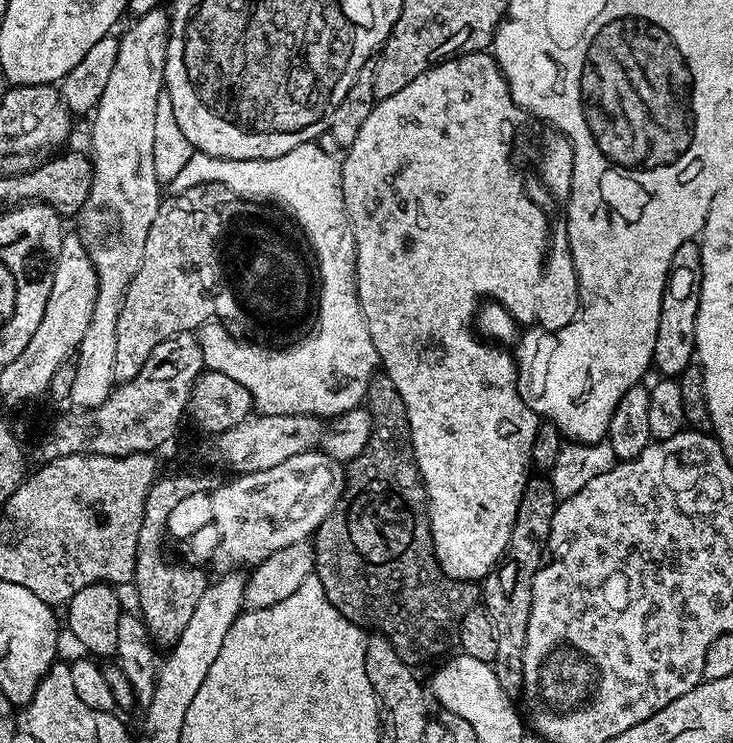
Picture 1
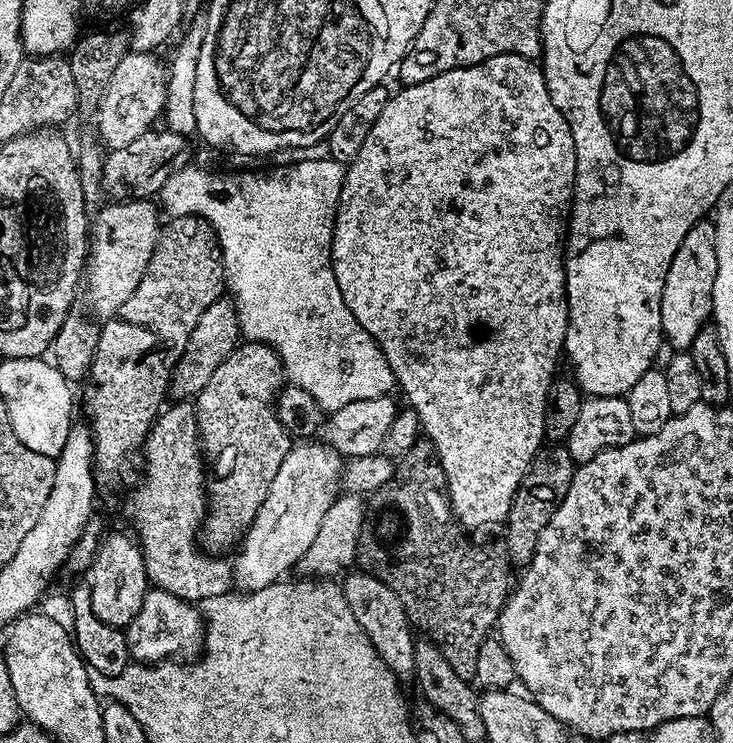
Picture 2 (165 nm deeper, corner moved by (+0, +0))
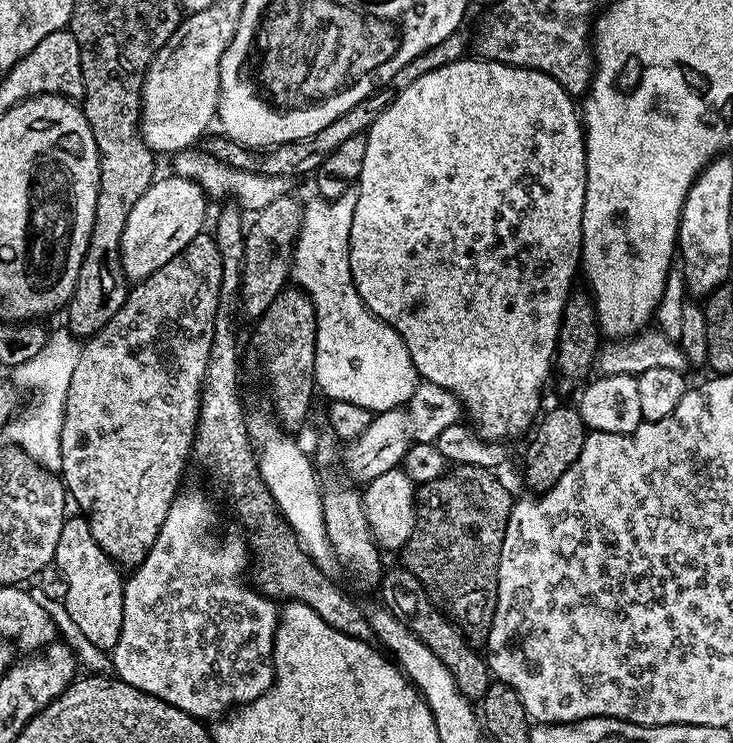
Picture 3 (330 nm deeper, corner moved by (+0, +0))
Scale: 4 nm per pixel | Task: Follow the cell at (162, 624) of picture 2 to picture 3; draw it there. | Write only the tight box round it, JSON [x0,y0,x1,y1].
[110,490,281,718]

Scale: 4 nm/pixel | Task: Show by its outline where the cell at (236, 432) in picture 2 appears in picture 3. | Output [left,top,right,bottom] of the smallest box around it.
[255,286,317,430]

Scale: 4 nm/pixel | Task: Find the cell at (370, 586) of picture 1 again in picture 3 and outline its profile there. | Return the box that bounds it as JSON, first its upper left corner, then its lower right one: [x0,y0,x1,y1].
[402,464,514,646]

